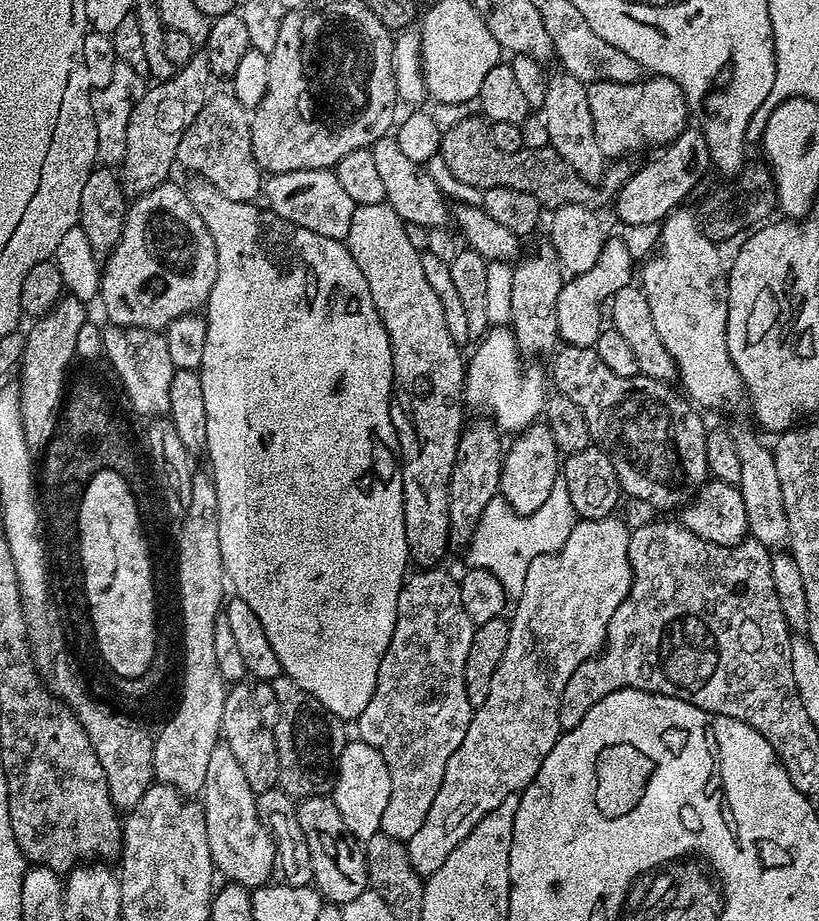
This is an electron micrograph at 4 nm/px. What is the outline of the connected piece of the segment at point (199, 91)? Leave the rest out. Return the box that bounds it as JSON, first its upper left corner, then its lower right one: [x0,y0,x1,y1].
[118,54,209,198]

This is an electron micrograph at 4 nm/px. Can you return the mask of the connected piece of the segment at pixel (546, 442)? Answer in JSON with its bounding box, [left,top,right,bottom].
[499,422,562,514]

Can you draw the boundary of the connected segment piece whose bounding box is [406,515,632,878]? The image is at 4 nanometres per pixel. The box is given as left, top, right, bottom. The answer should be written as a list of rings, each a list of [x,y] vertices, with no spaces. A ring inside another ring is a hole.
[[[615,515],[601,520],[577,519],[574,530],[570,530],[570,538],[566,538],[560,551],[534,558],[526,571],[525,586],[514,604],[516,613],[510,616],[510,642],[506,642],[506,654],[502,654],[502,662],[498,670],[494,670],[490,694],[486,694],[486,702],[473,711],[462,746],[450,754],[446,774],[442,774],[442,786],[438,786],[438,794],[434,794],[434,803],[426,813],[422,830],[406,841],[410,866],[419,876],[427,878],[434,874],[458,842],[462,842],[462,838],[466,838],[481,818],[498,806],[498,802],[523,792],[538,774],[542,762],[546,762],[546,754],[554,750],[556,739],[562,735],[560,699],[564,696],[566,682],[570,682],[574,670],[578,670],[582,662],[592,659],[603,649],[608,639],[610,618],[614,618],[614,610],[622,606],[632,586],[628,557],[630,528],[616,519]]]

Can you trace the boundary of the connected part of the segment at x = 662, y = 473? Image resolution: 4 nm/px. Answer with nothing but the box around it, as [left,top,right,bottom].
[550,345,710,510]

